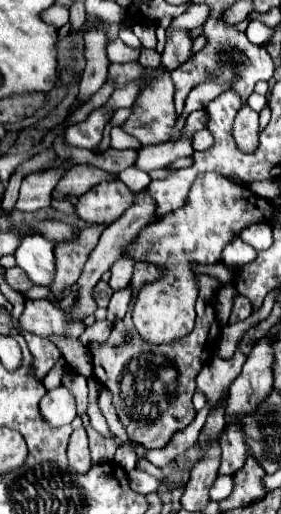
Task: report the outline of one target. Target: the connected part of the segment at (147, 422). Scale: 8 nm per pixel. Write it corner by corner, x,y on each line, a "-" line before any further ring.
198,275
198,299
196,299
196,325
192,333
180,341
168,345
150,345
142,341
132,325
132,307
128,307
126,317
112,327
112,341
122,341
128,333
130,339
122,343
120,351
108,347
108,343
88,343
94,375
112,393
112,405
118,411
126,435
130,441
144,443
150,449
164,447
170,437
190,425
196,411
192,405
192,395
196,391
194,379
200,373
204,361
212,357
210,337
218,337
220,325
216,319
216,289
218,281
210,275

